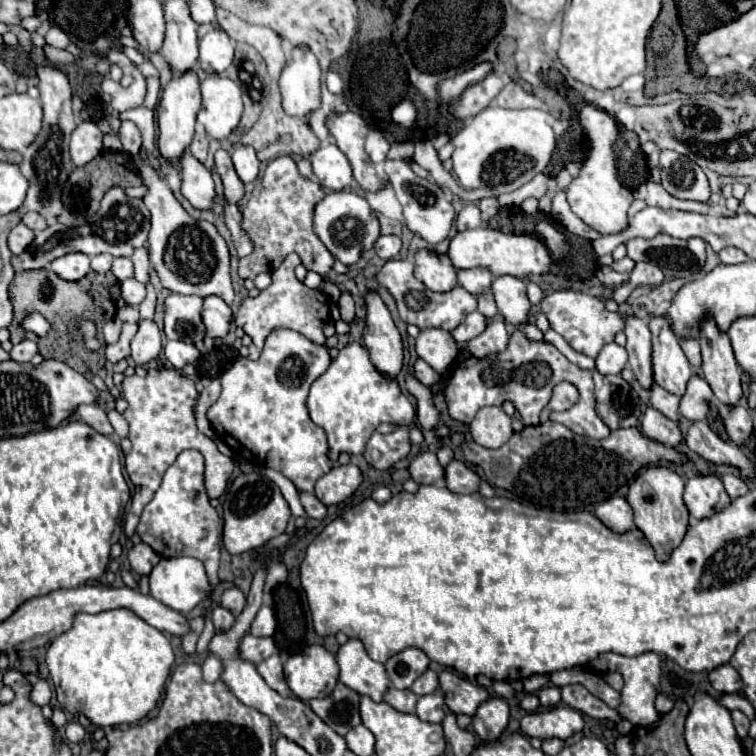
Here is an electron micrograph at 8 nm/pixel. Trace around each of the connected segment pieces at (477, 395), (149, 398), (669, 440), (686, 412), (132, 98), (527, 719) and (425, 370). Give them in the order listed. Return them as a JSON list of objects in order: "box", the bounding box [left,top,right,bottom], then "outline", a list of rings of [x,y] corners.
[{"box":[444,331,610,439],"outline":[[[514,331],[510,335],[510,343],[508,343],[506,351],[478,359],[470,367],[458,367],[452,373],[452,379],[448,381],[444,393],[446,393],[448,411],[450,411],[452,419],[456,419],[460,423],[470,423],[472,417],[482,407],[502,405],[504,401],[512,401],[514,407],[518,409],[518,413],[522,415],[524,425],[538,425],[540,411],[548,405],[548,401],[552,397],[552,389],[560,381],[570,381],[578,389],[580,401],[576,401],[576,405],[572,405],[566,411],[560,411],[560,413],[552,411],[550,419],[562,423],[564,427],[568,427],[576,435],[586,435],[590,439],[608,437],[610,429],[596,415],[596,409],[594,409],[596,401],[594,401],[592,373],[570,363],[554,345],[550,345],[546,341],[542,341],[542,343],[528,341],[522,331]]]},{"box":[122,369,232,537],"outline":[[[150,369],[146,377],[132,375],[125,377],[123,382],[122,393],[130,407],[122,415],[130,425],[132,441],[132,451],[126,455],[126,471],[130,475],[130,481],[138,487],[138,491],[132,497],[132,505],[124,525],[126,537],[132,537],[144,505],[150,503],[150,499],[162,483],[164,471],[176,461],[176,457],[184,449],[198,449],[206,459],[206,493],[210,499],[216,499],[224,493],[228,477],[232,473],[232,459],[222,455],[216,449],[216,445],[204,433],[198,431],[194,419],[194,405],[198,393],[194,389],[194,381],[190,381],[186,375],[180,375],[174,369]]]},{"box":[642,407,682,447],"outline":[[[648,407],[642,419],[642,433],[652,439],[658,441],[662,445],[668,447],[676,447],[682,441],[682,431],[678,427],[678,423],[674,423],[672,419],[664,417],[660,411],[656,411],[654,407]]]},{"box":[680,375,714,421],"outline":[[[692,375],[692,379],[688,381],[688,389],[680,399],[680,415],[690,421],[704,421],[712,397],[714,393],[710,391],[710,385],[700,375]]]},{"box":[102,69,146,109],"outline":[[[138,69],[132,71],[134,83],[130,87],[120,87],[120,83],[114,83],[108,75],[102,81],[102,91],[112,97],[114,109],[134,109],[140,107],[146,95],[146,79],[140,75]]]},{"box":[520,705,584,739],"outline":[[[558,705],[546,711],[526,713],[520,721],[520,727],[522,727],[522,733],[528,737],[568,739],[574,733],[582,731],[584,719],[580,711],[568,705]]]},{"box":[414,359,438,387],"outline":[[[422,359],[416,361],[414,371],[416,371],[416,379],[418,379],[422,385],[426,385],[426,387],[432,387],[432,385],[438,381],[438,375],[434,373],[434,369],[432,369],[426,361],[422,361]]]}]

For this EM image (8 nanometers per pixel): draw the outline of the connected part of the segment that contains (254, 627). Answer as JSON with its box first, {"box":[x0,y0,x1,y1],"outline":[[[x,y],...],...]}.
{"box":[250,607,276,637],"outline":[[[260,607],[260,611],[256,613],[252,625],[250,625],[250,633],[254,637],[272,637],[276,629],[276,621],[274,621],[274,613],[270,607]]]}

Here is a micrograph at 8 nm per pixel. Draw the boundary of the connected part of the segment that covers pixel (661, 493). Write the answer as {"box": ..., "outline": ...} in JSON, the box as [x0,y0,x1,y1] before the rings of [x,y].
{"box":[626,467,690,561],"outline":[[[646,467],[630,485],[630,491],[626,495],[626,501],[634,509],[634,523],[652,545],[658,561],[668,561],[670,551],[674,551],[682,543],[688,531],[690,515],[682,501],[682,493],[684,479],[678,473],[670,471],[668,467]]]}

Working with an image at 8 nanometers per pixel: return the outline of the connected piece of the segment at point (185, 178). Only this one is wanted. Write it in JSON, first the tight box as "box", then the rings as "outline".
{"box":[180,151,216,209],"outline":[[[188,151],[180,159],[182,169],[182,195],[190,201],[194,209],[212,209],[216,191],[212,173]]]}

